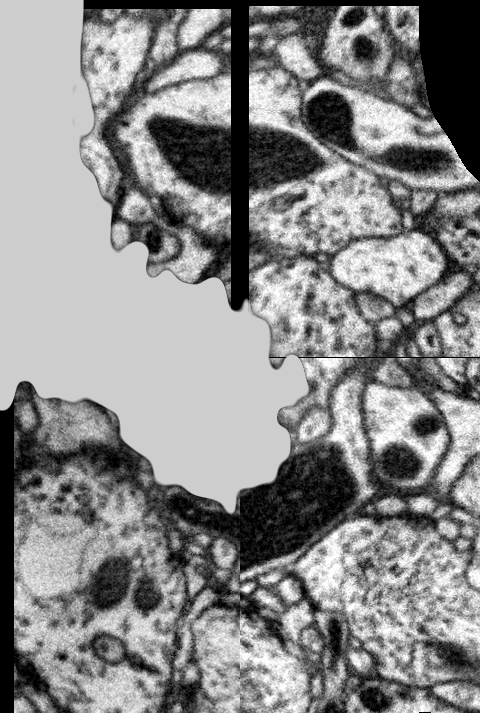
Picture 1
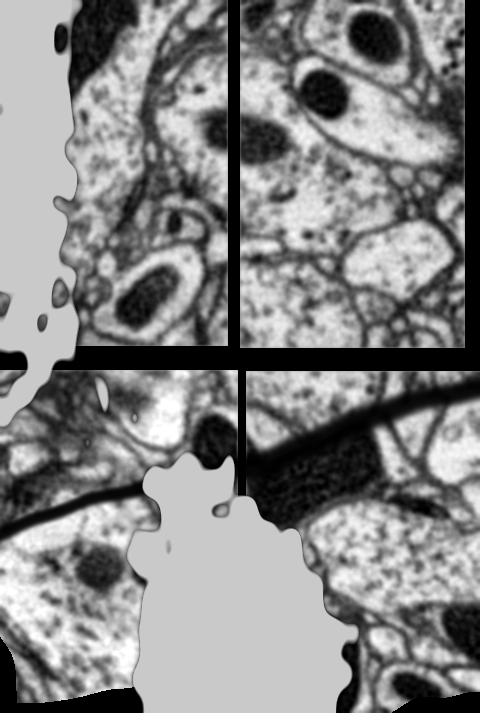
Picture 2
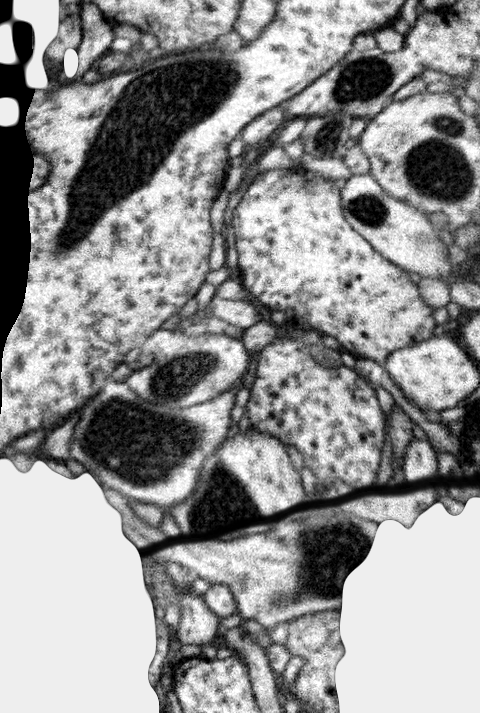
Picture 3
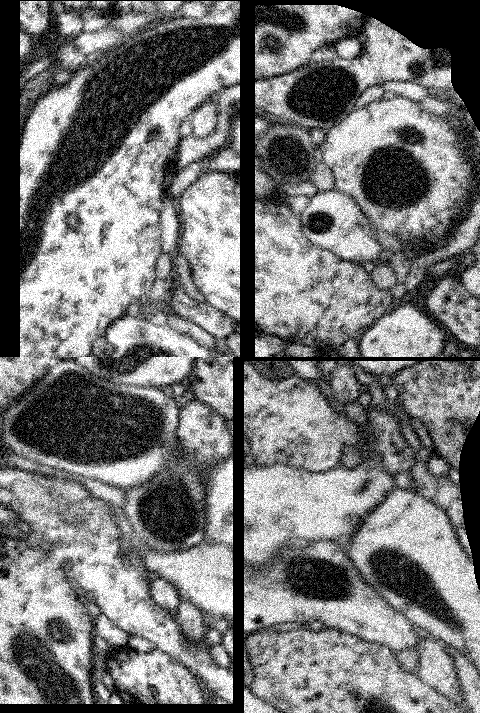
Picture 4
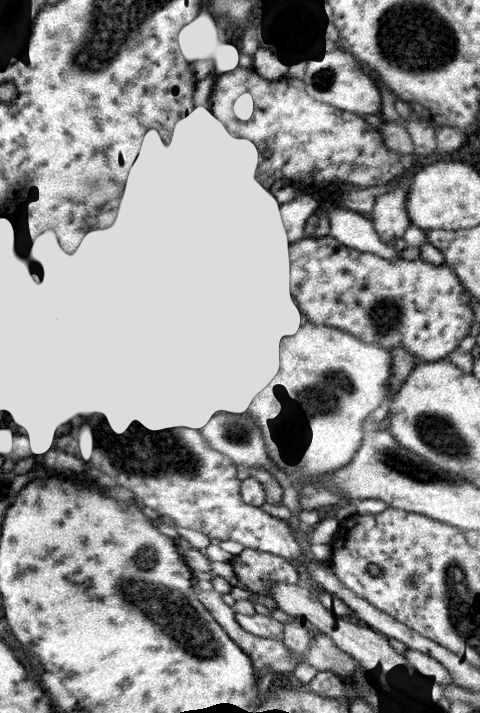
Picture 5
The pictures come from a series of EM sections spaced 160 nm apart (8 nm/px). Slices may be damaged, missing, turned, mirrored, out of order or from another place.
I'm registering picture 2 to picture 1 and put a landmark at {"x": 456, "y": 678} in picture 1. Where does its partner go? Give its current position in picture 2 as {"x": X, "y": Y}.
{"x": 479, "y": 663}

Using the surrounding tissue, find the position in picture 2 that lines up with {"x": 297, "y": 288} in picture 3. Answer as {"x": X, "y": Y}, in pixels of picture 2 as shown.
{"x": 246, "y": 192}

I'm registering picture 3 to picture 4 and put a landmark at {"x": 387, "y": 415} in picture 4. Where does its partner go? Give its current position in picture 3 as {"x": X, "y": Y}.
{"x": 434, "y": 447}

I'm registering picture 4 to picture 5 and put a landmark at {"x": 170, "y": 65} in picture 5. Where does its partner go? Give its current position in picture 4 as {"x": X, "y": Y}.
{"x": 148, "y": 161}

